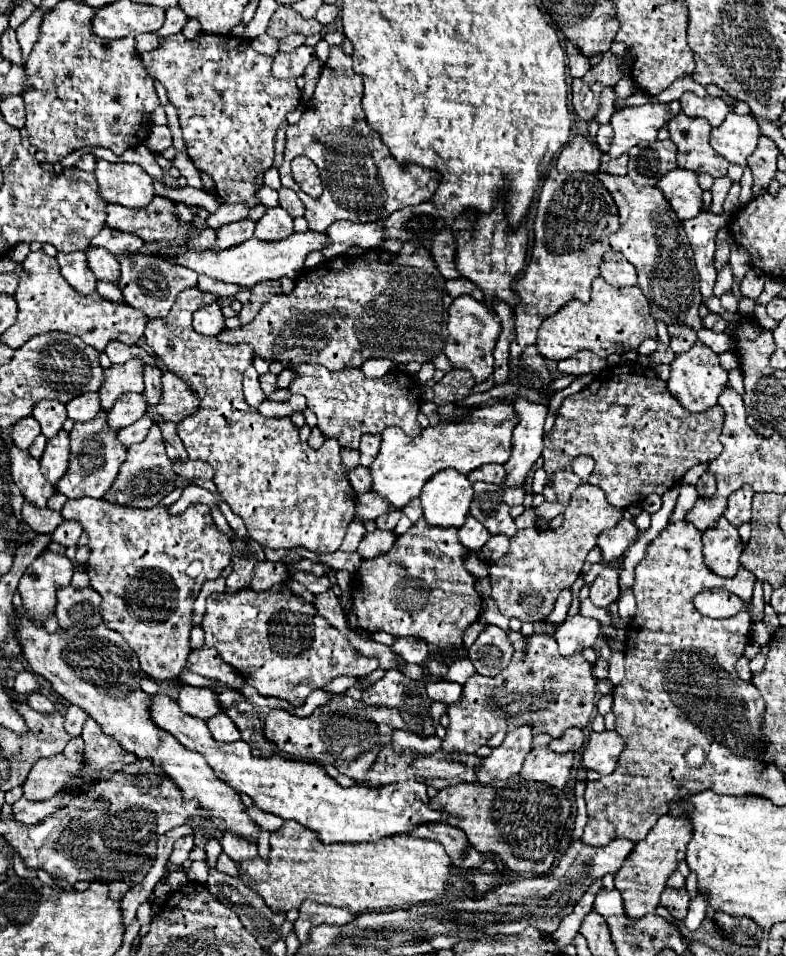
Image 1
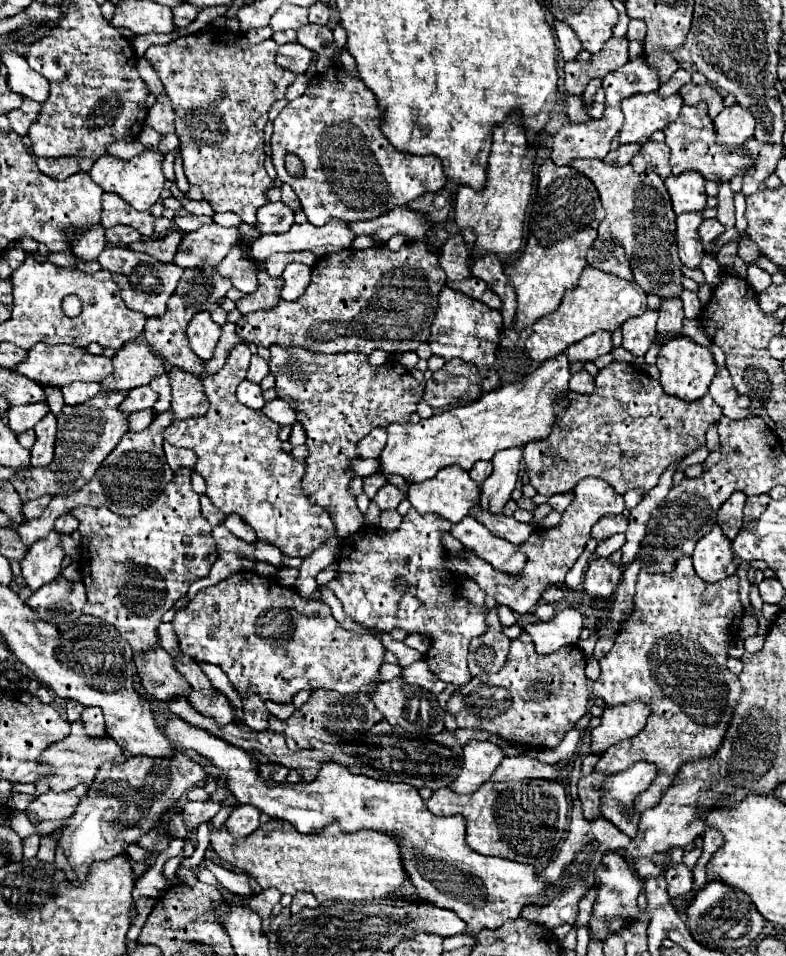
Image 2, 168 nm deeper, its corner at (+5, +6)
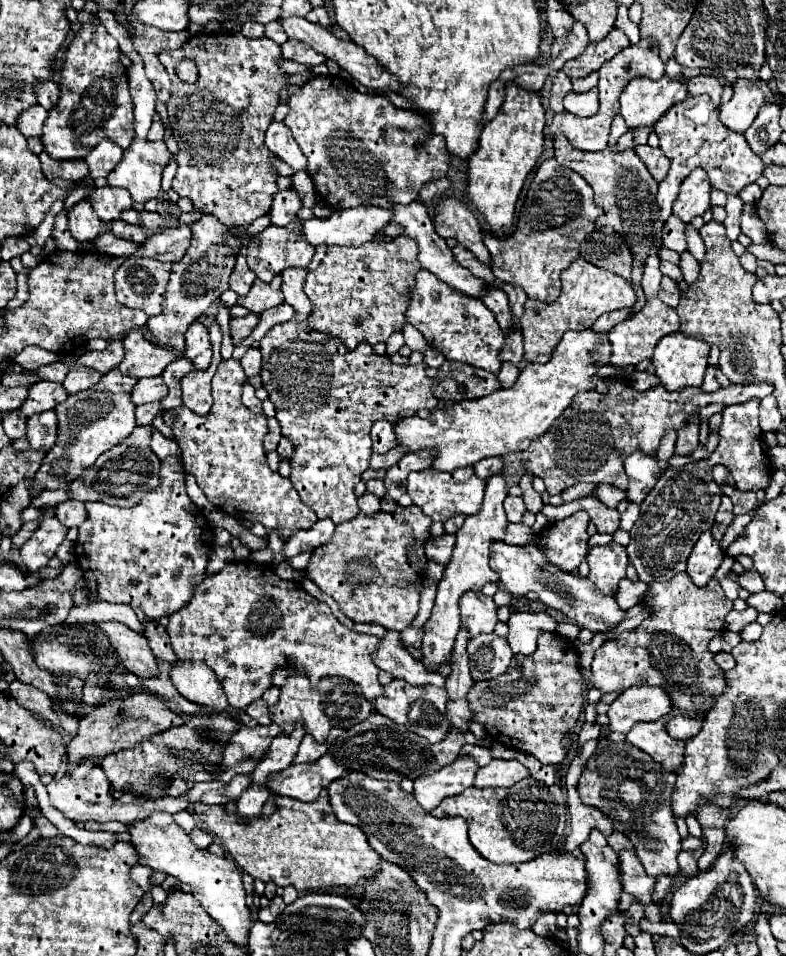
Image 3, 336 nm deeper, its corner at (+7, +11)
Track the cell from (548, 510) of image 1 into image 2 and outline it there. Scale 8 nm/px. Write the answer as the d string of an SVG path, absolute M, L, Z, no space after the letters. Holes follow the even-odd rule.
M572 491L570 493L562 493L562 495L554 495L554 497L548 497L548 505L556 511L564 511L566 505L572 501Z

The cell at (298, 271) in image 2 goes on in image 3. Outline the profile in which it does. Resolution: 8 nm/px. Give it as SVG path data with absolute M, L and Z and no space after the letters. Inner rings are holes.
M288 268L282 272L282 292L284 300L296 310L294 318L276 324L260 340L262 352L262 386L268 390L268 398L276 406L276 420L282 426L282 436L292 440L294 454L290 458L292 484L300 494L300 500L310 506L318 518L330 518L334 524L352 520L360 508L356 502L354 486L360 482L362 472L370 466L372 440L370 428L376 420L398 422L398 414L404 410L434 410L438 398L432 394L432 378L426 376L426 364L394 364L388 356L378 356L372 352L370 344L358 344L358 348L348 350L342 340L326 336L326 332L314 332L306 324L312 304L304 294L306 268Z

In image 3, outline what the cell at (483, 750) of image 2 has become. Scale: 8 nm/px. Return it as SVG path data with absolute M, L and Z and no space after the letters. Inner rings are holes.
M458 758L438 772L418 776L418 780L414 780L412 794L426 812L432 812L444 798L462 794L468 786L472 786L476 770L478 766L472 758Z

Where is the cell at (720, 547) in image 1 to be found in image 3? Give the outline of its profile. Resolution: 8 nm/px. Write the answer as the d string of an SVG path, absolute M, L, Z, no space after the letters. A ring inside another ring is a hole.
M706 530L706 532L702 532L700 540L696 542L696 546L688 558L686 572L696 586L704 586L714 576L714 572L718 570L722 560L724 560L724 552L720 550L718 542L712 538L712 532Z

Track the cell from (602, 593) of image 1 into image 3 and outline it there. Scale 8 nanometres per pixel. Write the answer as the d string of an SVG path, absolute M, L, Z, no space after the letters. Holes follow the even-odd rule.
M612 542L606 546L594 546L590 548L588 556L588 566L590 566L590 580L598 586L602 594L616 594L618 582L626 576L626 566L628 566L628 554L626 548Z

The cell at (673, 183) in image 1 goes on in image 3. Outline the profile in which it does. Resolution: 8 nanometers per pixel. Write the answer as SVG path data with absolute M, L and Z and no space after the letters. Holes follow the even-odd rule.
M702 168L692 170L680 186L678 200L674 202L674 216L682 222L692 222L692 218L702 216L710 208L710 190L712 184L706 172L702 172Z

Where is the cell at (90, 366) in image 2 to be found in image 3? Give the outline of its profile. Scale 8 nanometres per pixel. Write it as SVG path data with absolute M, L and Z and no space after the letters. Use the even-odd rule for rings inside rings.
M114 338L108 342L106 350L102 352L84 352L78 360L70 360L68 356L62 356L60 360L66 362L70 368L90 368L90 370L98 370L100 374L106 374L118 368L118 364L122 362L122 356L124 356L122 340Z

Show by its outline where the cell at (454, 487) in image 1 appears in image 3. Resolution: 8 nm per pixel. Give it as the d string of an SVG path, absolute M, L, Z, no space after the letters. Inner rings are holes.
M472 466L458 468L454 472L438 472L434 468L428 468L420 472L412 472L408 476L408 496L434 522L446 522L450 516L456 516L456 514L470 516L474 512L480 512L484 492L486 492L486 482L474 474Z

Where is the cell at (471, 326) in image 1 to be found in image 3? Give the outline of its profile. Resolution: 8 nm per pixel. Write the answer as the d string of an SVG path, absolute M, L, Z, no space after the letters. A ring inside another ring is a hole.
M420 270L416 284L410 290L410 306L404 312L406 320L416 326L432 348L438 348L446 360L466 362L476 368L484 368L492 374L500 372L500 350L504 348L504 334L494 314L476 298L466 296L450 288L446 282L436 278L428 270Z

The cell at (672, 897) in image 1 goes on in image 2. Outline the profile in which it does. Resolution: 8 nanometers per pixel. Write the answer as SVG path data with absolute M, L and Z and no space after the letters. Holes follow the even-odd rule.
M682 863L676 867L668 867L664 879L668 883L670 899L676 899L676 897L680 897L692 889L692 871Z

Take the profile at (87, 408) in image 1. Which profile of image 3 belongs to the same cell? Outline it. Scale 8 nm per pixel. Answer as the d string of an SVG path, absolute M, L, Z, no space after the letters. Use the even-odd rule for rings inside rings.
M76 368L74 372L66 374L66 378L64 378L62 384L64 384L64 388L66 388L68 394L76 394L76 392L92 388L100 378L102 378L100 372L90 372L88 368Z

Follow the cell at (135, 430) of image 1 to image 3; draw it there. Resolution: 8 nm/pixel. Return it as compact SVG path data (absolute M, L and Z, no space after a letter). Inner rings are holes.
M150 402L150 404L142 404L136 408L136 422L140 426L150 426L156 418L156 414L162 412L162 404L160 402Z

